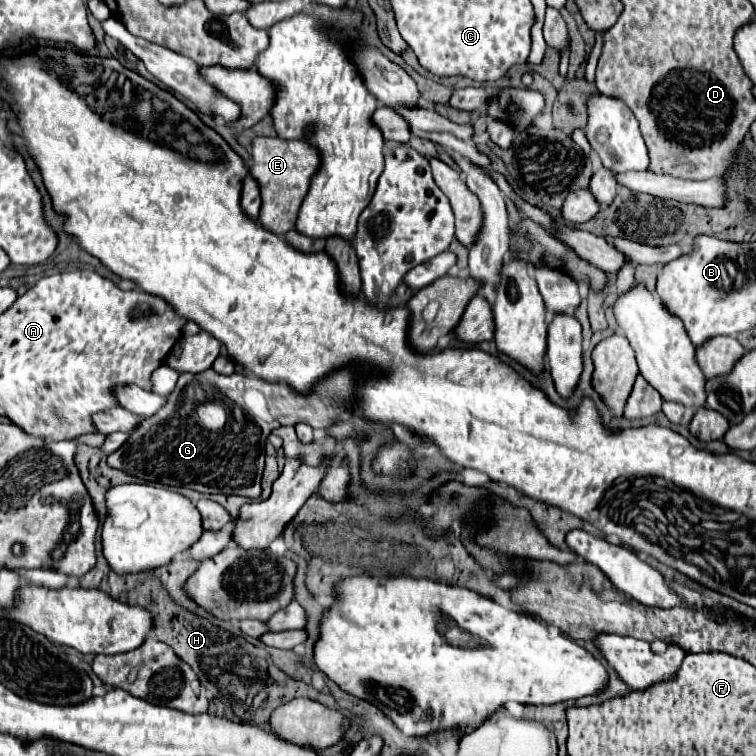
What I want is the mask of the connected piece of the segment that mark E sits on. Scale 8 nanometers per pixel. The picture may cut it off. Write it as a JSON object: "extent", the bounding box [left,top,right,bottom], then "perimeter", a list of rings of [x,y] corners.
{"extent":[249,137,321,235],"perimeter":[[[255,137],[251,143],[251,155],[253,165],[249,167],[249,175],[257,181],[263,203],[259,223],[277,235],[285,235],[295,227],[299,207],[309,189],[309,179],[319,169],[321,157],[315,147],[305,141],[283,141],[279,137]]]}

